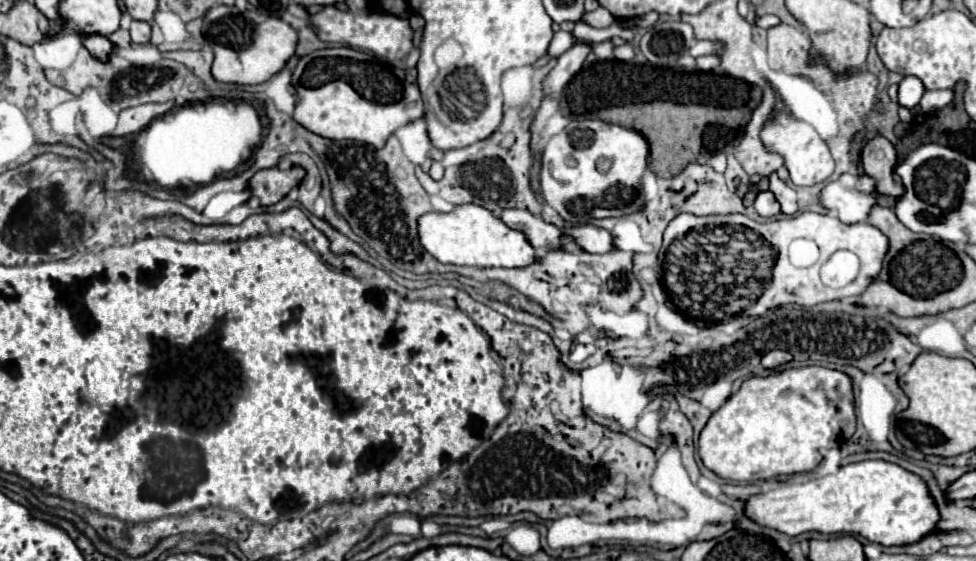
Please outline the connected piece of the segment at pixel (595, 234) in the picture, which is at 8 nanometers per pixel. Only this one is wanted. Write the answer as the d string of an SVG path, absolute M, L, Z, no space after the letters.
M576 226L576 228L564 228L564 234L574 238L574 244L586 252L608 252L612 250L612 234L608 230L596 228L596 226Z

